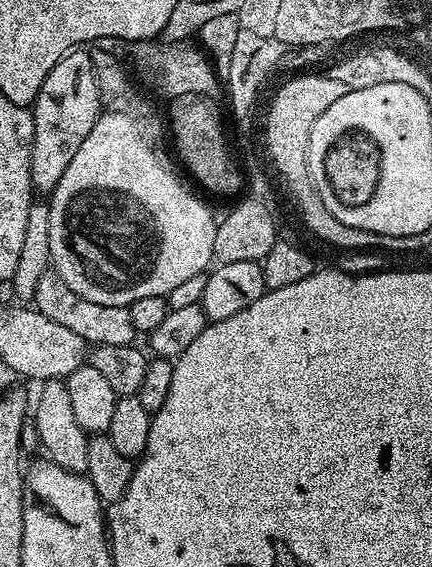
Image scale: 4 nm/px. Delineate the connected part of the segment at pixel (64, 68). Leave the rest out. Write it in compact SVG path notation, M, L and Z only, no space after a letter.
M75 48L44 76L44 84L32 103L34 116L34 139L30 157L30 184L42 196L54 193L60 176L72 164L72 156L80 152L80 144L88 140L88 132L96 124L98 115L103 113L104 103L96 88L96 74L92 60L85 49Z

